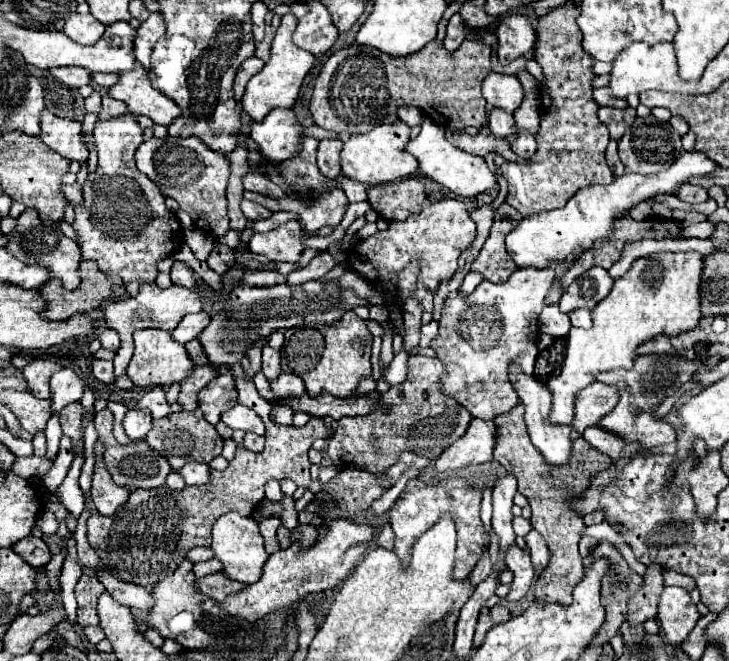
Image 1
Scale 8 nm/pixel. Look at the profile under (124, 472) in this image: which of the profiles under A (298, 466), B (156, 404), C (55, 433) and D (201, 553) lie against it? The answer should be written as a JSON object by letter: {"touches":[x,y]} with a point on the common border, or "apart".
{"A":{"touches":[148,488]},"B":"apart","C":"apart","D":"apart"}

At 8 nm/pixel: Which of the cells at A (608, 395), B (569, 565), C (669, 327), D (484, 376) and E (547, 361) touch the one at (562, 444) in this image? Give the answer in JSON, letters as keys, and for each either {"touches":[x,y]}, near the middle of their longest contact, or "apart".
{"A":{"touches":[570,433]},"B":{"touches":[537,448]},"C":{"touches":[556,423]},"D":{"touches":[512,383]},"E":{"touches":[539,380]}}

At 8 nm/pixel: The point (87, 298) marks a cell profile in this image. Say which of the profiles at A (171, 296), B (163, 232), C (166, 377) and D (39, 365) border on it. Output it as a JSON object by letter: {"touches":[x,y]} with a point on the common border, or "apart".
{"A":{"touches":[114,300]},"B":{"touches":[107,275]},"C":"apart","D":"apart"}

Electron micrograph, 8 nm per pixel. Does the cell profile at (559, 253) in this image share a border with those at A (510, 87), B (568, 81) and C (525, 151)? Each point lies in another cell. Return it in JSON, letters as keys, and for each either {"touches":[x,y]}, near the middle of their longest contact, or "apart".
{"A":"apart","B":{"touches":[570,198]},"C":"apart"}

